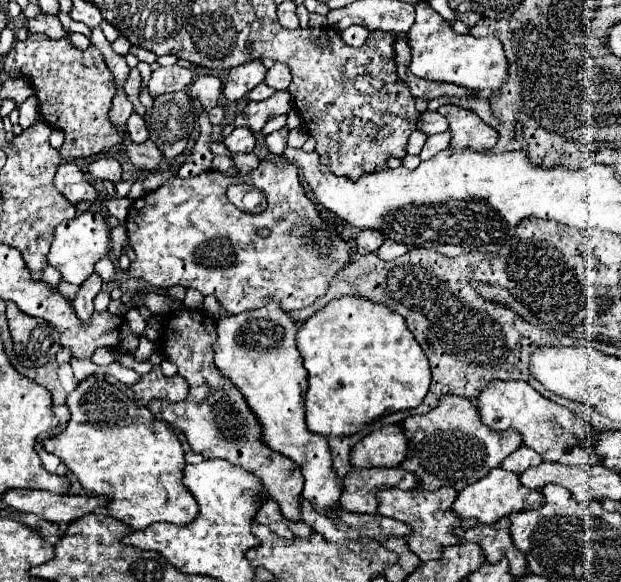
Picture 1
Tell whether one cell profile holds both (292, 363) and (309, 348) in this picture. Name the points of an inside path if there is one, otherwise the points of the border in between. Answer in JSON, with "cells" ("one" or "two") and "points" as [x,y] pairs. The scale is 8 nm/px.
{"cells":"two","points":[[299,325],[296,342],[308,373],[308,389],[304,396],[306,424],[309,431],[324,437]]}

